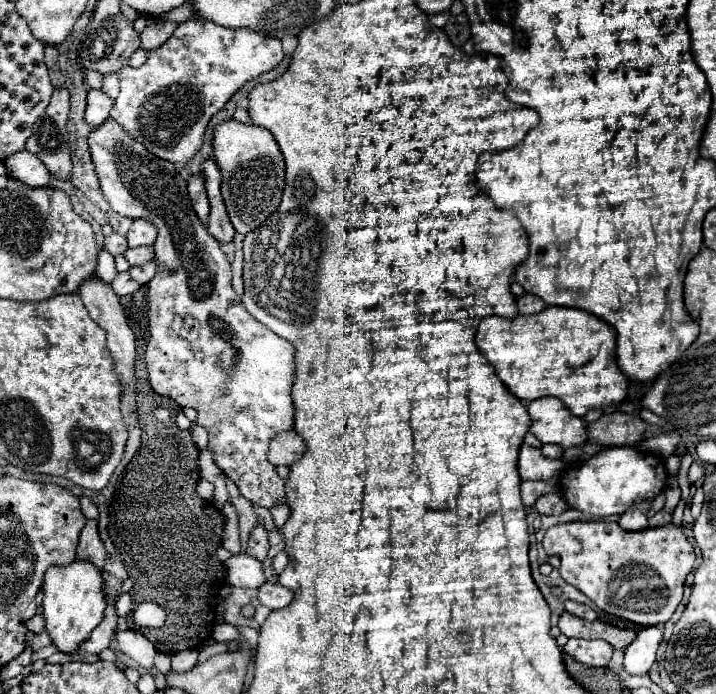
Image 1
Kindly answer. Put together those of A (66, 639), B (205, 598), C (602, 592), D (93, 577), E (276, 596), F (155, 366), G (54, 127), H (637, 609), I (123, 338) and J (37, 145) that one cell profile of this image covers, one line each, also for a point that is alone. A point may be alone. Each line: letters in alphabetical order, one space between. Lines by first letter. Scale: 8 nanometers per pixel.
A D
B
C H
E
F
G J
I

